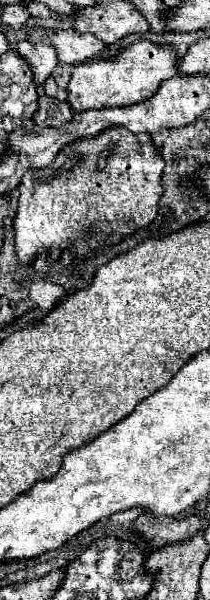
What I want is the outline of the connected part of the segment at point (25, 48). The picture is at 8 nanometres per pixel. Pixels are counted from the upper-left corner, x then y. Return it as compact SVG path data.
M24 40L24 42L18 44L18 54L20 54L22 60L30 66L32 82L34 82L36 88L44 84L44 80L52 74L54 66L58 64L56 48L50 46L50 44L46 46L44 42L32 46L28 40Z

